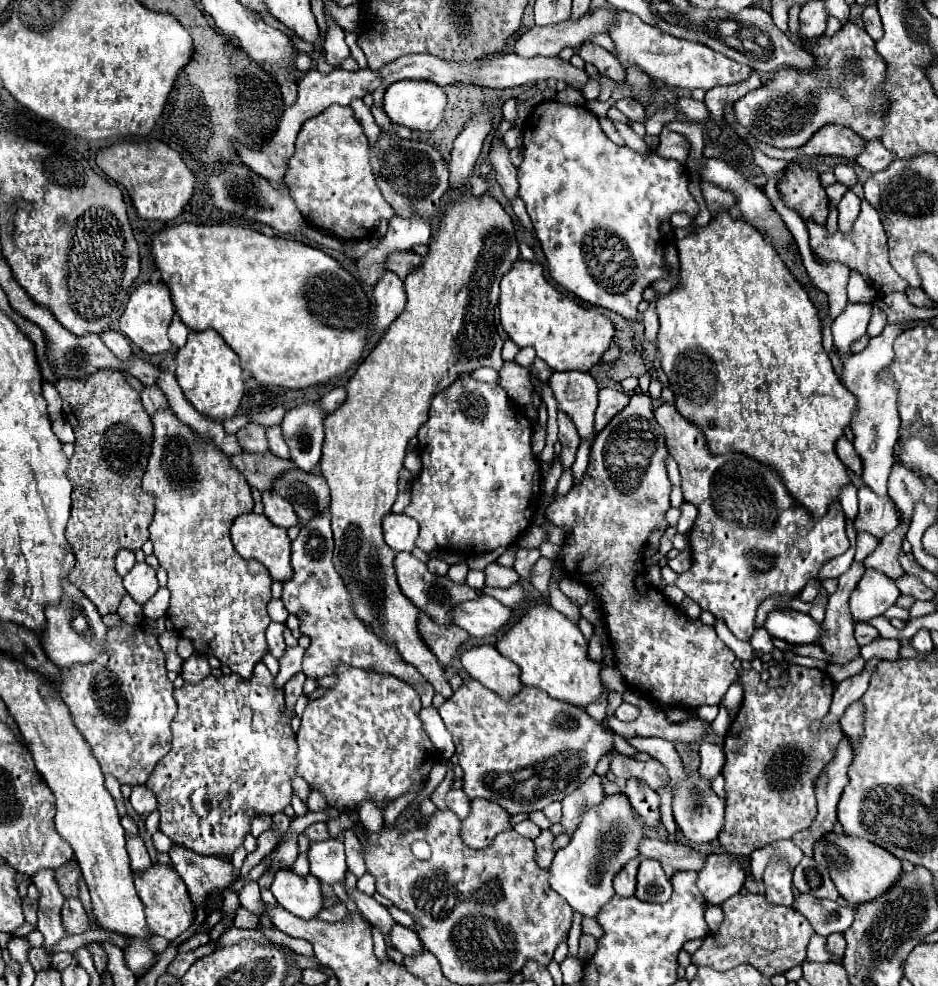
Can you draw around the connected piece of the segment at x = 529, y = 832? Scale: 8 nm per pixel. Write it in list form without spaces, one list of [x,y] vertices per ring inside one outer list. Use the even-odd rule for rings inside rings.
[[[523,820],[523,822],[519,822],[519,824],[515,826],[515,832],[521,834],[521,836],[525,836],[525,838],[535,840],[535,838],[539,836],[539,826],[535,826],[531,820]]]

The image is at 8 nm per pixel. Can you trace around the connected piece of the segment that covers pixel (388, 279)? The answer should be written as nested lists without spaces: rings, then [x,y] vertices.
[[[387,270],[385,276],[381,276],[381,280],[377,280],[375,290],[375,330],[373,334],[381,334],[389,328],[389,324],[403,312],[405,308],[405,290],[403,290],[403,280]]]

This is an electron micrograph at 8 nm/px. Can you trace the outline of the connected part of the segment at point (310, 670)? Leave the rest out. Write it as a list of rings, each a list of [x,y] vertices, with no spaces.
[[[317,514],[309,524],[305,524],[305,528],[301,528],[291,546],[291,566],[293,578],[283,582],[281,600],[287,612],[299,618],[299,630],[311,638],[311,646],[303,656],[303,672],[307,678],[319,680],[323,676],[333,676],[339,664],[347,664],[363,670],[375,670],[379,674],[393,674],[407,684],[427,684],[411,664],[401,660],[401,654],[393,644],[385,644],[375,636],[373,628],[355,616],[349,590],[333,568],[333,534],[329,514]]]

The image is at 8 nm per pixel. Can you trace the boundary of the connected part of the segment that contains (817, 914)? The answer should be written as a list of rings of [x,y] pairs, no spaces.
[[[809,894],[795,896],[791,908],[801,912],[819,936],[829,936],[833,932],[843,934],[851,926],[855,914],[855,908],[851,906],[841,908],[837,902],[819,900]]]

